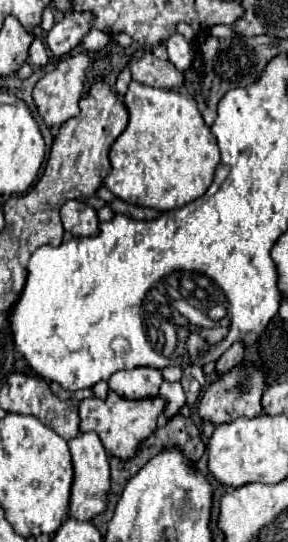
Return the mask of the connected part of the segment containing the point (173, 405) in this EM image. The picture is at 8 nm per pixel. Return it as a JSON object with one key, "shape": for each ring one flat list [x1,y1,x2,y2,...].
{"shape":[[163,382,161,390,159,390,159,396,165,396,165,410,163,410,163,414,167,418,173,418,179,412,179,408,185,404,185,392,183,392,179,382,175,382,175,384]]}

